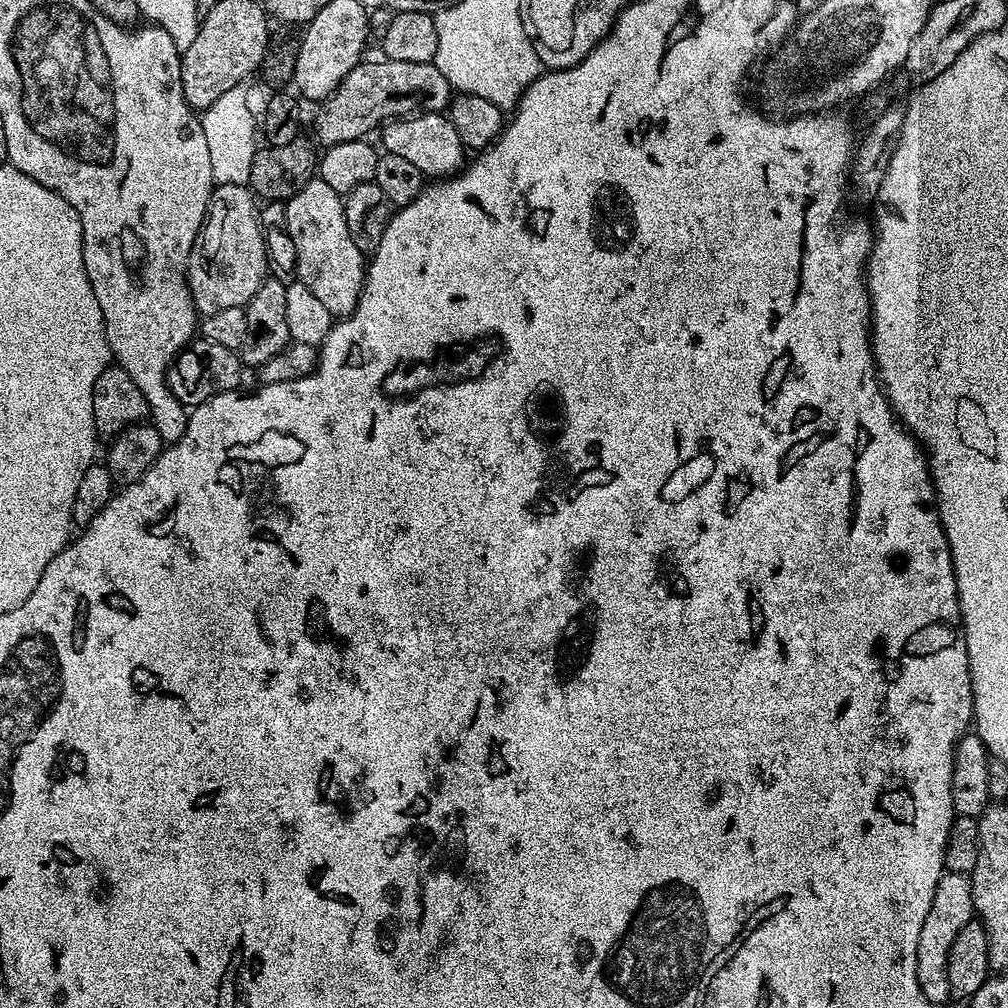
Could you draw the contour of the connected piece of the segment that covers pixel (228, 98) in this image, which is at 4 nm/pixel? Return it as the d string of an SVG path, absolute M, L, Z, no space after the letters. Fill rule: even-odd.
M243 87L231 88L222 94L200 116L202 130L206 130L206 143L210 150L210 170L216 184L248 184L250 162L258 147L258 116L248 105L248 96Z

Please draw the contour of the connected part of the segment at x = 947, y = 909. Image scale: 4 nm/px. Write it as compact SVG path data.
M945 871L934 890L934 902L930 902L930 914L926 914L926 922L922 922L922 934L918 934L918 950L916 951L916 973L922 986L922 994L933 1006L940 1006L950 1000L952 991L948 981L948 959L950 950L966 922L974 919L974 898L972 897L972 881L965 873Z

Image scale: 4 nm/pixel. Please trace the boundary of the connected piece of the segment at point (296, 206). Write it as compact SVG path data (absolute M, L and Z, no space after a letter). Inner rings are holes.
M310 178L295 192L284 204L284 226L287 228L290 238L294 238L296 247L296 271L299 283L305 284L315 296L324 300L322 306L328 304L329 308L336 308L333 317L340 318L340 308L348 308L353 304L352 296L360 296L356 290L356 284L352 284L352 292L336 292L336 288L348 288L348 284L340 284L340 264L348 260L344 252L352 248L350 230L346 226L346 214L344 213L344 201L341 193L334 190L334 186L326 186L319 178ZM324 276L336 276L332 284L324 280Z

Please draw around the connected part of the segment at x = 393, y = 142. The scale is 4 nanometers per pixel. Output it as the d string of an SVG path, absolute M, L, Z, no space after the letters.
M425 110L419 114L401 116L387 121L379 136L381 142L384 143L382 146L384 152L399 154L401 158L407 158L413 166L418 166L418 170L423 172L425 177L451 178L465 167L464 143L462 138L458 138L458 130L454 130L447 115Z

